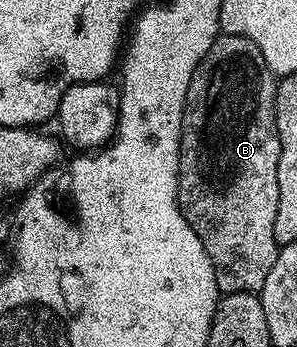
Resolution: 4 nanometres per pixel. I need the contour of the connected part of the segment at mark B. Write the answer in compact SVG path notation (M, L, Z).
M220 33L195 70L195 74L191 78L191 87L187 90L187 105L183 112L183 131L179 145L179 211L185 216L185 220L193 228L193 232L197 232L197 236L213 264L215 279L223 294L236 294L237 292L253 294L262 290L265 276L269 276L269 268L273 268L281 249L279 243L275 241L273 232L273 224L277 220L277 200L279 199L277 164L281 160L281 140L279 139L279 129L275 123L276 85L276 75L272 74L270 68L265 64L257 44L253 44L251 38Z

